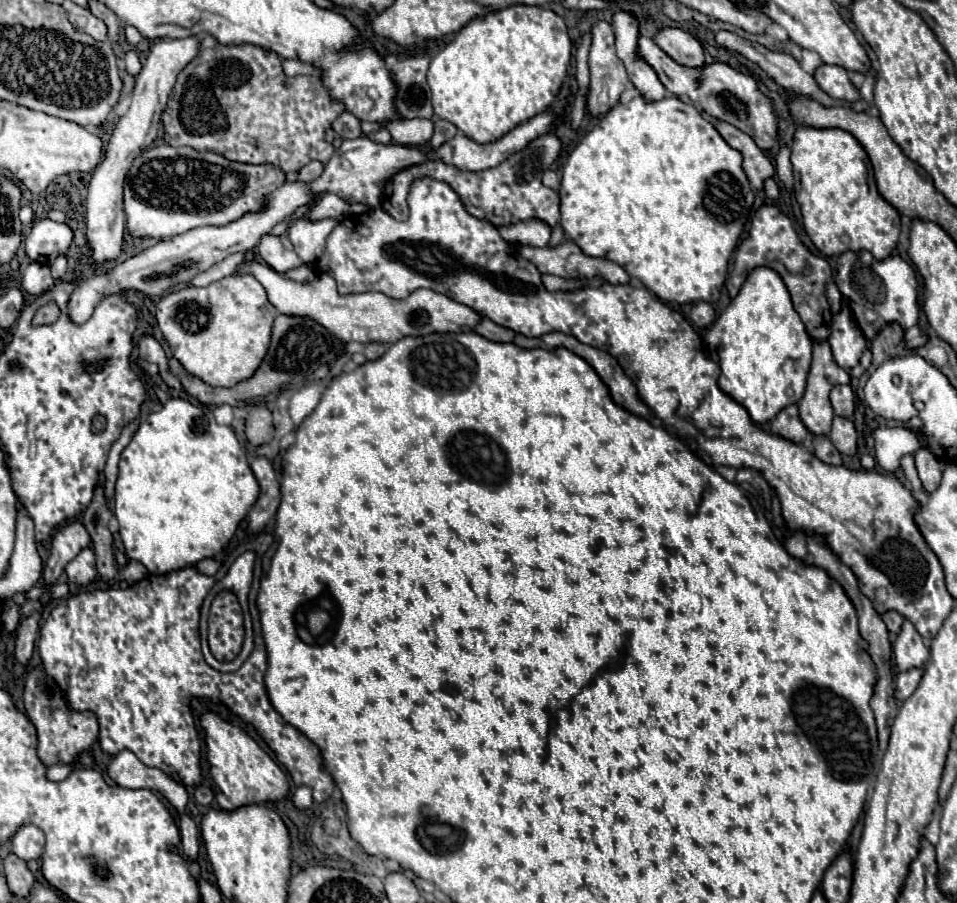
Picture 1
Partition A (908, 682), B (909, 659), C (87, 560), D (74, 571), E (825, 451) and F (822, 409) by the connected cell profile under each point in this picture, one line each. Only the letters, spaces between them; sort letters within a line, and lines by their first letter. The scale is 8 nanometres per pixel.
A
B
C D
E
F

